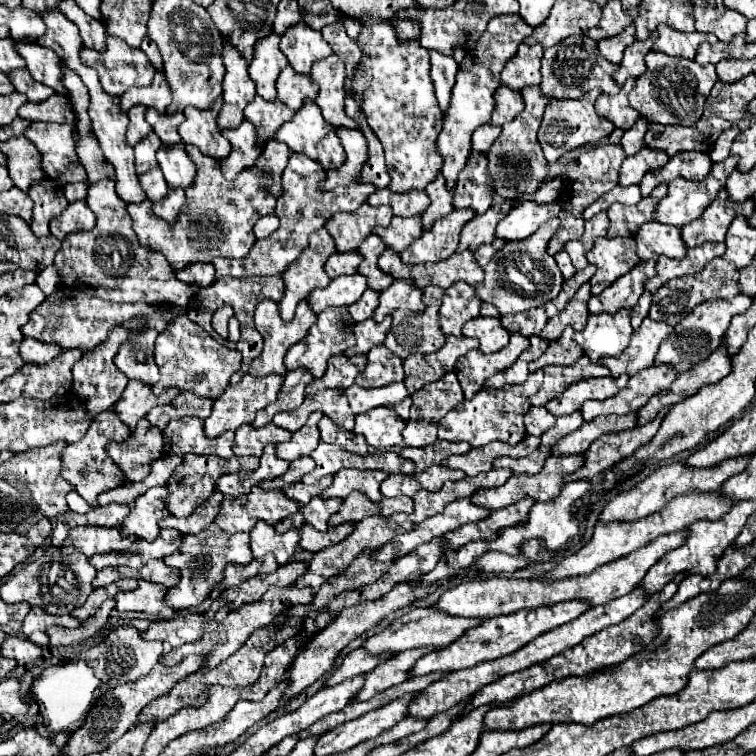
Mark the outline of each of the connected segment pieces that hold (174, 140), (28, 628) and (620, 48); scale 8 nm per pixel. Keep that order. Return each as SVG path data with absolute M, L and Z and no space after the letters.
M148 110L146 120L150 122L153 131L160 136L164 146L176 146L176 144L182 142L178 134L178 124L184 120L182 112L168 116L168 114L158 114L156 110Z
M32 608L28 612L28 616L24 618L24 624L22 624L22 632L26 636L30 636L32 632L36 630L48 630L52 624L58 624L60 616L52 616L52 614L46 614L42 608Z
M628 26L628 28L622 30L622 34L600 40L600 42L598 42L598 50L600 50L600 54L602 54L606 60L610 60L610 62L614 62L614 64L620 64L624 50L626 50L634 40L636 40L636 38L634 38L634 26Z

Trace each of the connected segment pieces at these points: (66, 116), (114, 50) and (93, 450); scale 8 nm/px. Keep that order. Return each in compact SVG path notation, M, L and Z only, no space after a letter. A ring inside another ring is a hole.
M54 94L44 102L26 102L22 110L18 110L18 116L30 122L42 120L42 122L58 122L58 124L74 124L74 112L70 106L70 100L64 94Z
M108 36L106 40L106 50L104 52L98 52L98 50L90 50L86 46L82 46L80 50L80 58L82 58L82 64L88 66L88 68L94 68L100 76L100 86L108 92L108 94L114 94L114 96L120 96L124 94L128 88L132 86L148 86L154 78L154 66L150 64L150 60L146 58L146 54L140 50L140 48L132 48L132 46L126 46L126 42L118 40L118 38L112 38Z
M114 406L110 410L104 410L102 414L98 414L98 418L92 422L90 430L86 432L86 436L76 442L76 444L68 444L62 452L62 460L64 460L64 470L62 476L76 488L76 492L90 504L96 508L96 496L104 490L110 488L118 488L120 480L122 480L122 470L118 470L118 466L114 466L114 462L110 462L110 456L106 454L106 444L110 440L126 440L130 436L130 428L122 426L122 420L118 418L118 414L114 414ZM80 470L88 470L86 476L80 476Z

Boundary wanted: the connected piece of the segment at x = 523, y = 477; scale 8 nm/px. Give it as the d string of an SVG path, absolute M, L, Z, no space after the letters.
M550 454L548 460L546 460L546 464L544 464L544 468L542 468L538 474L534 474L534 476L530 476L530 474L516 474L514 478L510 478L506 484L498 486L498 488L478 490L478 492L472 496L472 500L474 500L474 504L486 506L486 508L490 508L490 510L500 510L500 508L504 508L504 506L510 506L510 504L518 502L518 500L524 498L524 496L532 496L536 502L550 502L550 500L554 500L554 498L560 494L562 486L566 486L566 478L568 478L572 472L576 472L576 470L580 470L580 468L584 466L584 460L586 460L584 454L570 454L570 456Z

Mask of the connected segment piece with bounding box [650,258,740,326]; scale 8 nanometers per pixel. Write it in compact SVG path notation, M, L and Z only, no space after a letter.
M716 258L714 262L706 264L704 270L700 270L698 274L688 274L686 278L674 278L670 282L666 282L666 286L662 286L654 296L652 296L652 308L650 308L650 318L658 320L658 322L666 322L670 326L676 326L676 322L682 322L682 318L686 314L690 314L690 310L694 310L694 306L706 302L706 300L714 300L714 298L734 298L736 294L740 294L738 290L738 268L732 262L726 262L722 258Z

